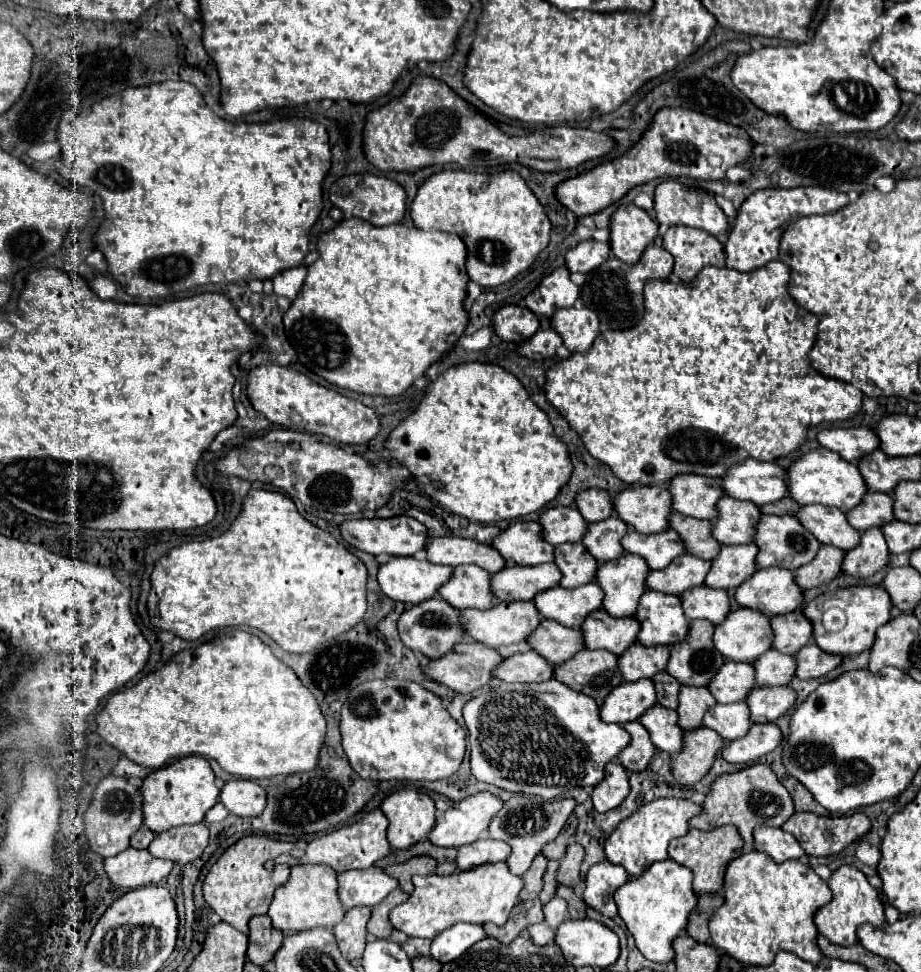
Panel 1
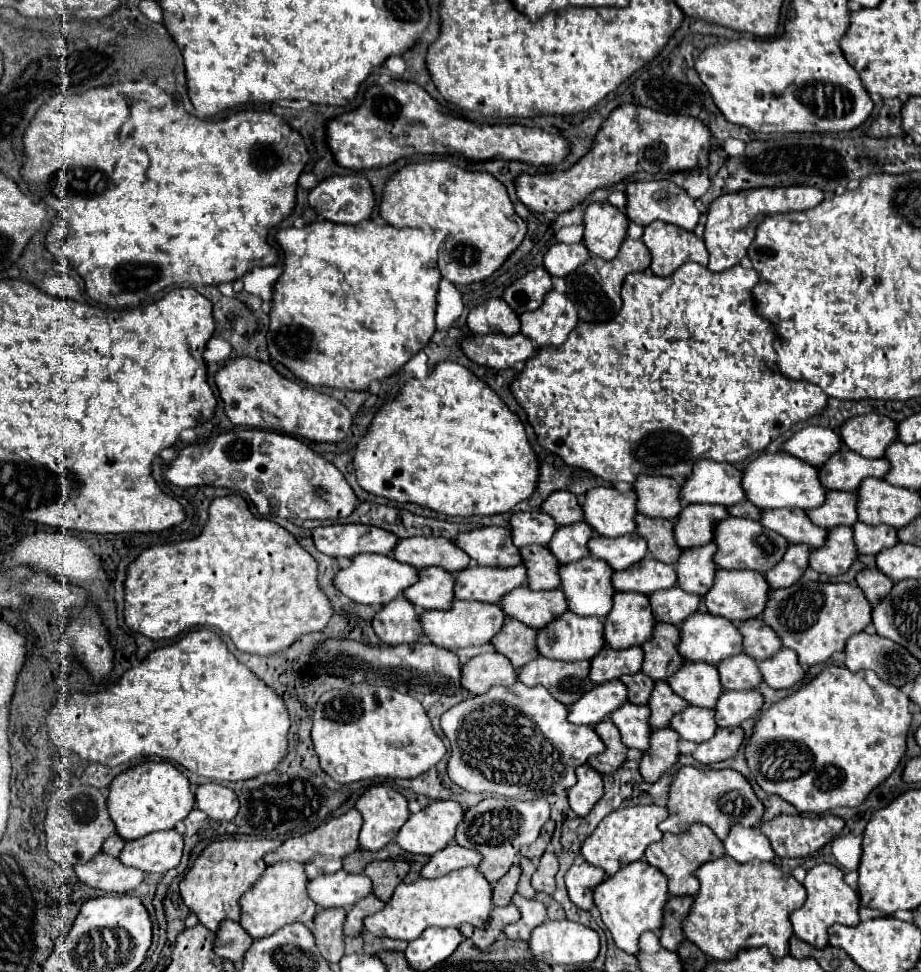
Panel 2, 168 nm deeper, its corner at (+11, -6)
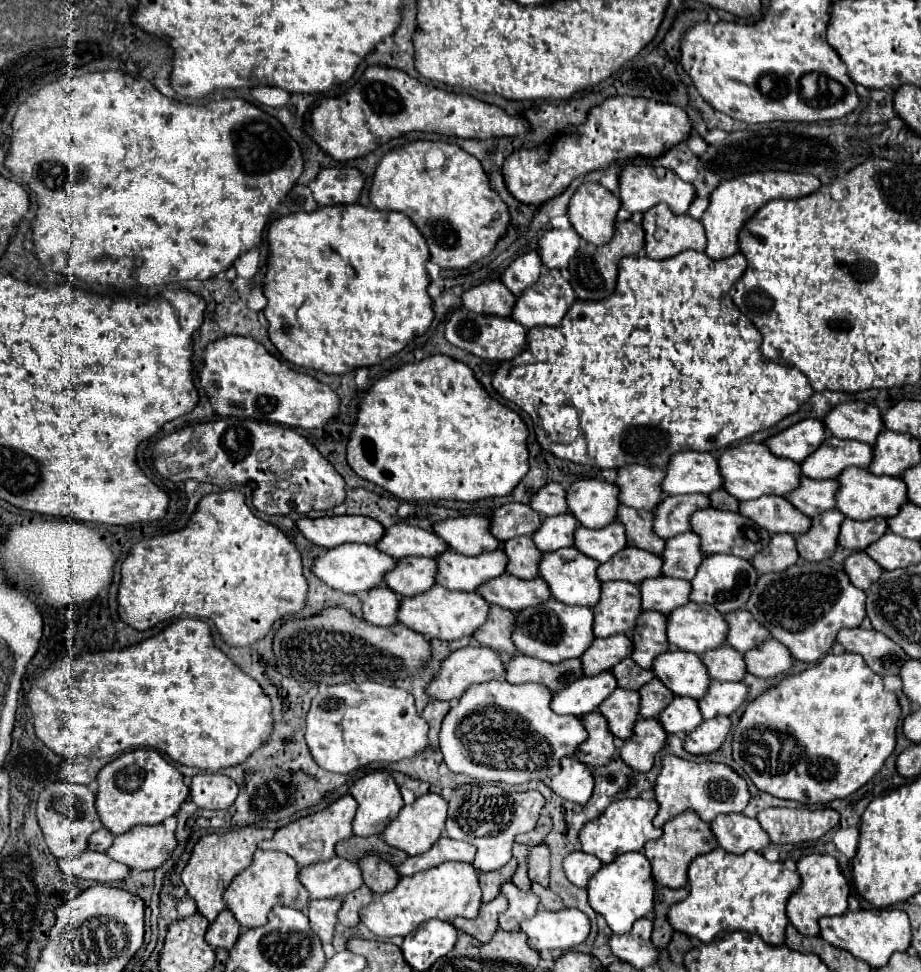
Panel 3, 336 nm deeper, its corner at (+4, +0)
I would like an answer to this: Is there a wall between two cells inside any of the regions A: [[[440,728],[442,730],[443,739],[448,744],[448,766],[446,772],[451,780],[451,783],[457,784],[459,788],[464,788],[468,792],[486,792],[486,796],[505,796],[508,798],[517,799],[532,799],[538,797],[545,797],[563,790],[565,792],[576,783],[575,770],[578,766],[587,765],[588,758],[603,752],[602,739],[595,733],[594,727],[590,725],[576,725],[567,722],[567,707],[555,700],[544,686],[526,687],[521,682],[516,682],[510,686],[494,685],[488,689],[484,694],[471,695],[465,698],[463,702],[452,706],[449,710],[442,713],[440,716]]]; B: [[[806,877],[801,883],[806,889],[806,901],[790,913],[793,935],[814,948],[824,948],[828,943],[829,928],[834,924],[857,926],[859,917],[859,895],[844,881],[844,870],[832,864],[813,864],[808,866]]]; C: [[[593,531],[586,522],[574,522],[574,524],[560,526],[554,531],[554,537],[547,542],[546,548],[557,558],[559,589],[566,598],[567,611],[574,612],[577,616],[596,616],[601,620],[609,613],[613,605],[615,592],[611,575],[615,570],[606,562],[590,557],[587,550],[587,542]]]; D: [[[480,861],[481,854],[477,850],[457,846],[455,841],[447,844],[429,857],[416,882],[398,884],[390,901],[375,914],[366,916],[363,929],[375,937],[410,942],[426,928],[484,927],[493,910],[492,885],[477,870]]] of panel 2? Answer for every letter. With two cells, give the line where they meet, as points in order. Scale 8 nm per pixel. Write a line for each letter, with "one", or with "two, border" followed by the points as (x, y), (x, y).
A: one
B: one
C: two, border (588, 555), (575, 561), (559, 563)
D: two, border (476, 867), (468, 865), (452, 869), (438, 877), (419, 877)

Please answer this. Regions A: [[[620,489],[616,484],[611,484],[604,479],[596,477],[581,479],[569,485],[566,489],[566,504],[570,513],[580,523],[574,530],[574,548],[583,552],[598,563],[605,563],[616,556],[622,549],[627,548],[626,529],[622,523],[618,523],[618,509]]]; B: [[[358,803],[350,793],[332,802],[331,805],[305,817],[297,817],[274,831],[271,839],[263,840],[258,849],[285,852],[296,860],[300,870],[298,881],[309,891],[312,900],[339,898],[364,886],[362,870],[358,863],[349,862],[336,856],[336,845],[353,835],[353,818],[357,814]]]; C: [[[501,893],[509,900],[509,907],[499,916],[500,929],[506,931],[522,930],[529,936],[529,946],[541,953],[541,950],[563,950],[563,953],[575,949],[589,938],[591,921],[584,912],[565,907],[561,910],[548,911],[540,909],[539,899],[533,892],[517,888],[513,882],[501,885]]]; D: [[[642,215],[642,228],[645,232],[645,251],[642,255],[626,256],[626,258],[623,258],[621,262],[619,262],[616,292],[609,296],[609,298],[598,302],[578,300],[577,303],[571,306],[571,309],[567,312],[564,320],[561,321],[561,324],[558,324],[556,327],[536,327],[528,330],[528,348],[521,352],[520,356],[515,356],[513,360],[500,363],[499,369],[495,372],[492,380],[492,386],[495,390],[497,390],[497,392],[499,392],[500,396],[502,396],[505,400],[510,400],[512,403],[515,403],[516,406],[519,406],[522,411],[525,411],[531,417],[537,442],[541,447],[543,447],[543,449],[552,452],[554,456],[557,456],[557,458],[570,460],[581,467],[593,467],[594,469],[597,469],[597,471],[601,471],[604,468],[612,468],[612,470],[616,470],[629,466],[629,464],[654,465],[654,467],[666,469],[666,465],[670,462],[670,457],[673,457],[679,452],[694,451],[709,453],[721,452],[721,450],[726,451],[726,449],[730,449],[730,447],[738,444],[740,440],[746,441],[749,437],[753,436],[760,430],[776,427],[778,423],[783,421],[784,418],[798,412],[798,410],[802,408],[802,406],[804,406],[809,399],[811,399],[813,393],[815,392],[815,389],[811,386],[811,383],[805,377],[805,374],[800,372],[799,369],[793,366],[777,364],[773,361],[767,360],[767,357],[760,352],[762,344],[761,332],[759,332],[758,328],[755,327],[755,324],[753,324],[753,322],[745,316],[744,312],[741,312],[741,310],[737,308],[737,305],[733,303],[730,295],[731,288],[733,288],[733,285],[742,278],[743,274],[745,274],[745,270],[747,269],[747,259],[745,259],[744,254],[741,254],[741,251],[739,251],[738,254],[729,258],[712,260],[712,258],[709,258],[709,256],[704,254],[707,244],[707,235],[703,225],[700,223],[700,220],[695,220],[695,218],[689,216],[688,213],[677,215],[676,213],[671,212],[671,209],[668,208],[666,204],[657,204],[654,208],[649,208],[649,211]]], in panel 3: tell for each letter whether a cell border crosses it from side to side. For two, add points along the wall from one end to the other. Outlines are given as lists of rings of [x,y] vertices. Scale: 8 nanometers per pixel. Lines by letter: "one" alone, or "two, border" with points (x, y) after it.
A: two, border (617, 522), (613, 521), (600, 528), (580, 525)
B: two, border (336, 856), (318, 862), (300, 867)
C: two, border (539, 908), (531, 917), (524, 919), (520, 923), (520, 928)
D: two, border (703, 253), (694, 249), (687, 249), (660, 260), (652, 259), (645, 253), (643, 254)

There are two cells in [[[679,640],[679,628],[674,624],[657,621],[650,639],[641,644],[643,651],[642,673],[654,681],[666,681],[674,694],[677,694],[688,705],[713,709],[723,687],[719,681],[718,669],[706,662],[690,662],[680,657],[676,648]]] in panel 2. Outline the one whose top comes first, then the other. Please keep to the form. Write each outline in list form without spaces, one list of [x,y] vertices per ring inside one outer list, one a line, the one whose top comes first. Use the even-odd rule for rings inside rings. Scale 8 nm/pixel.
[[[657,621],[650,639],[641,644],[643,651],[642,673],[654,681],[666,681],[687,660],[680,657],[676,648],[679,628],[674,624]]]
[[[685,662],[666,683],[688,705],[701,708],[713,709],[723,691],[718,669],[706,662]]]

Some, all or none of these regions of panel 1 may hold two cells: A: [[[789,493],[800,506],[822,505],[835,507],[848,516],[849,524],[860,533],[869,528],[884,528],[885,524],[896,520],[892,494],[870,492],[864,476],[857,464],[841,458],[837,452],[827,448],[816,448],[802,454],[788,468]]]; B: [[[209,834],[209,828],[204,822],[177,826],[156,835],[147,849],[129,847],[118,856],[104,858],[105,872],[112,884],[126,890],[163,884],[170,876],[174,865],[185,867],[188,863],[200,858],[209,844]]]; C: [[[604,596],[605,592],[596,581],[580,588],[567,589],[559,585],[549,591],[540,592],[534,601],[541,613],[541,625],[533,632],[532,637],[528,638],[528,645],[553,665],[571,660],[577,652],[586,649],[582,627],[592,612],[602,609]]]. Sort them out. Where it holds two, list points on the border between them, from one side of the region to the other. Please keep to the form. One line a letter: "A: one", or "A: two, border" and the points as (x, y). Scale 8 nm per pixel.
A: two, border (870, 492), (857, 507), (846, 513)
B: two, border (146, 850), (157, 857), (167, 858), (174, 864)
C: two, border (542, 619), (554, 619), (567, 627), (581, 629)

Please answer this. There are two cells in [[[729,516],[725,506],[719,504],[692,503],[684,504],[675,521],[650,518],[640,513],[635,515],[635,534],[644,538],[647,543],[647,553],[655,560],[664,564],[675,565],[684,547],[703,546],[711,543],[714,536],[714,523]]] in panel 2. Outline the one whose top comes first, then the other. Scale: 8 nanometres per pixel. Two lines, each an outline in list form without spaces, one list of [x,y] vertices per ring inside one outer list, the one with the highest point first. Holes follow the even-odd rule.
[[[684,504],[673,523],[674,542],[681,549],[711,543],[714,523],[728,516],[726,507],[719,504]]]
[[[640,513],[635,515],[635,534],[646,540],[647,553],[659,562],[674,566],[682,549],[674,542],[673,523],[671,520],[650,518]]]

